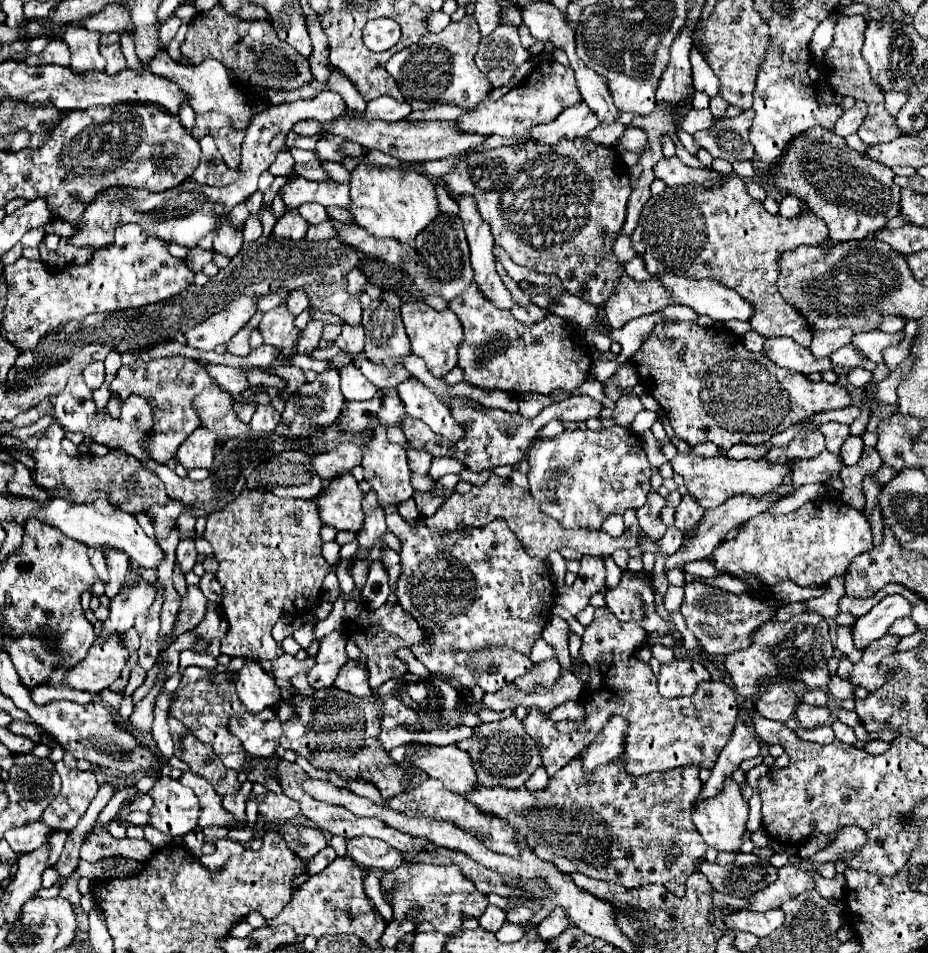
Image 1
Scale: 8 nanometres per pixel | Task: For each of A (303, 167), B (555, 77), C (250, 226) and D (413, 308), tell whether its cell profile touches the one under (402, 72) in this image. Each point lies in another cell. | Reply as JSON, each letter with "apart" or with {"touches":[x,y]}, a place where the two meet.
{"A":"apart","B":{"touches":[480,103]},"C":"apart","D":"apart"}

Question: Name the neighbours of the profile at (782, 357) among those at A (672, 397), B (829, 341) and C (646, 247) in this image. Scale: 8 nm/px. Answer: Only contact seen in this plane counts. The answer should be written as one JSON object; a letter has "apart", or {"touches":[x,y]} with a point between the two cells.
{"A":{"touches":[786,367]},"B":{"touches":[815,355]},"C":{"touches":[789,338]}}

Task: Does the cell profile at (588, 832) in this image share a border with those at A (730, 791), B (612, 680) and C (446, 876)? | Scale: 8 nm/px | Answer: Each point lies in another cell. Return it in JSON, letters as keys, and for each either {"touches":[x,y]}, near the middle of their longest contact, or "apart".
{"A":{"touches":[696,827]},"B":{"touches":[654,771]},"C":"apart"}

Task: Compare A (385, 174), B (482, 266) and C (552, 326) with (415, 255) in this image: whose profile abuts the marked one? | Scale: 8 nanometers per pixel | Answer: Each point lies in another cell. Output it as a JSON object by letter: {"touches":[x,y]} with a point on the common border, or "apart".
{"A":{"touches":[393,237]},"B":{"touches":[468,247]},"C":{"touches":[460,293]}}

